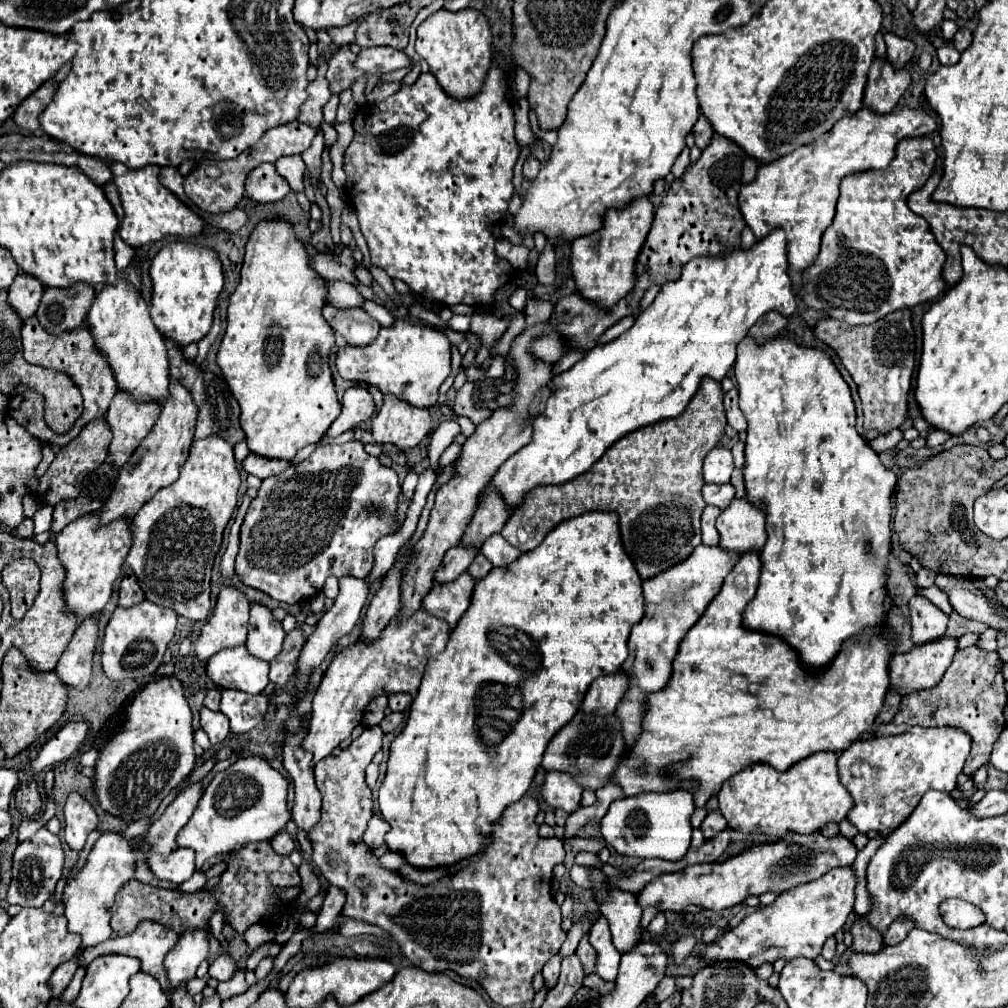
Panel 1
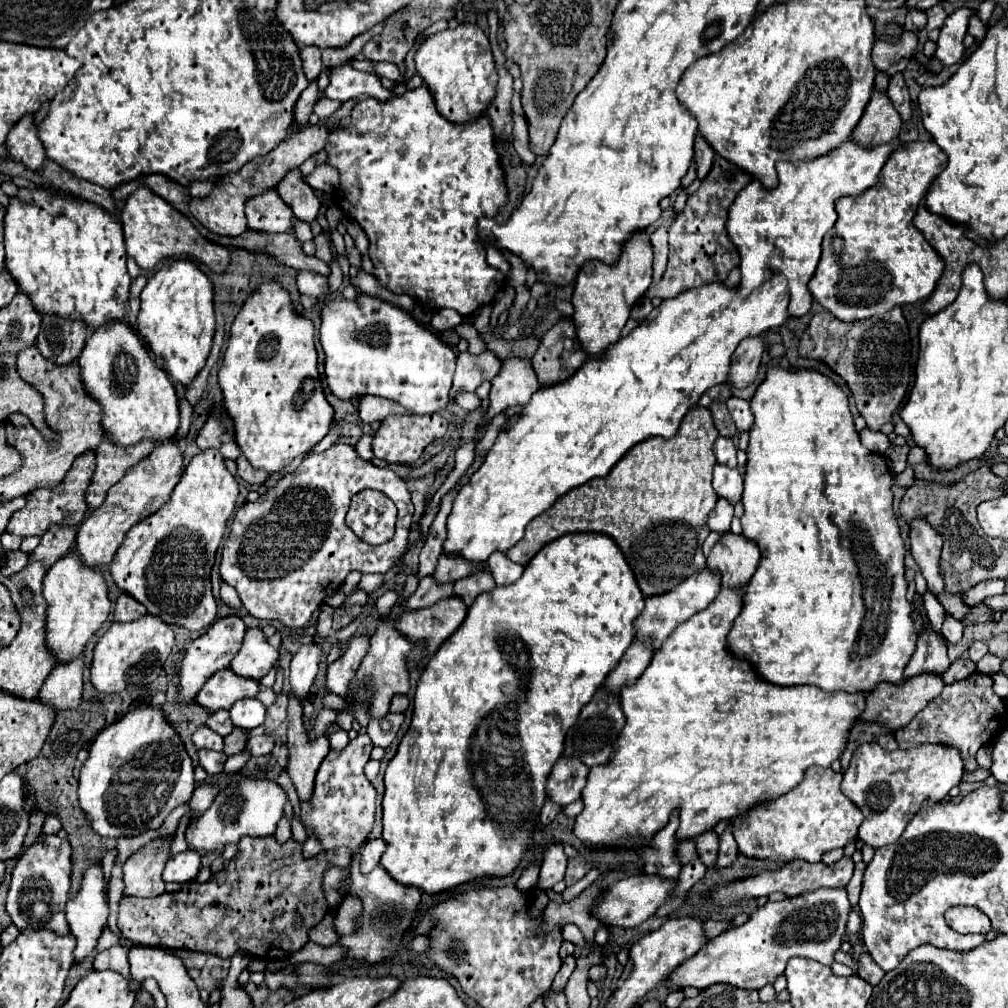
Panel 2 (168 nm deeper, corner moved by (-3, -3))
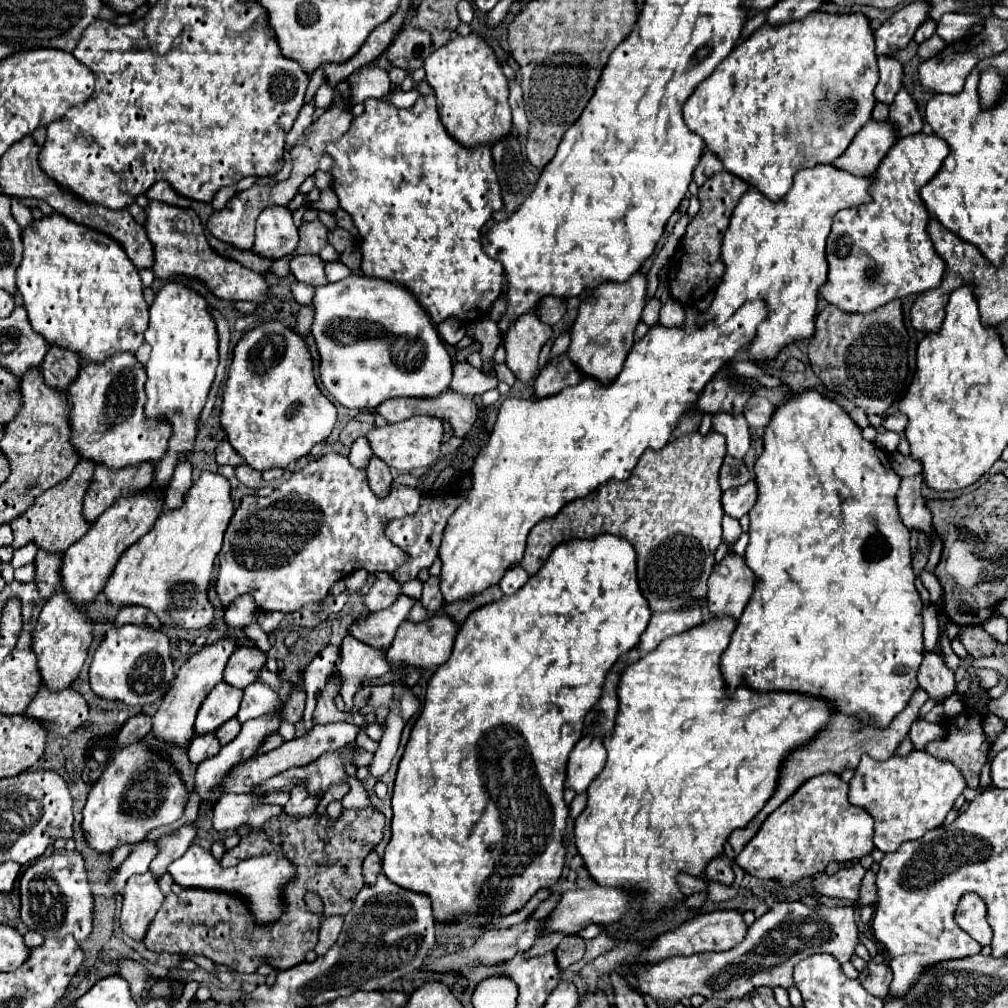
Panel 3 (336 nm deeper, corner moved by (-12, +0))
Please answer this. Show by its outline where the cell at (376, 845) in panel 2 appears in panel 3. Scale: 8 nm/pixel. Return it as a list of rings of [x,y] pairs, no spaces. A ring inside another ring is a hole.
[[[372,851],[366,859],[364,859],[364,865],[362,865],[362,875],[364,875],[364,883],[366,883],[366,885],[376,883],[378,873],[382,871],[382,869],[380,869],[380,865],[382,865],[382,861],[380,861],[380,857],[378,857],[374,851]]]

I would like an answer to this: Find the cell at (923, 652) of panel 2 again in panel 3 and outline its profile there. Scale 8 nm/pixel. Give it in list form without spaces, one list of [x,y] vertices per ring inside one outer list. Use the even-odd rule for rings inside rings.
[[[924,653],[920,673],[918,673],[920,689],[928,693],[930,699],[942,703],[954,693],[954,673],[946,667],[940,653]]]

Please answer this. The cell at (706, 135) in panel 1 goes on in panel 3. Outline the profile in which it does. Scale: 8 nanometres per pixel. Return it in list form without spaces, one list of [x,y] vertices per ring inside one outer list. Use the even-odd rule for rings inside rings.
[[[706,151],[706,153],[702,155],[702,159],[700,159],[698,167],[694,169],[694,183],[700,187],[708,177],[716,175],[716,173],[718,173],[718,171],[722,171],[722,169],[724,169],[724,167],[722,167],[720,159],[718,159],[716,155],[712,155],[710,151]]]

